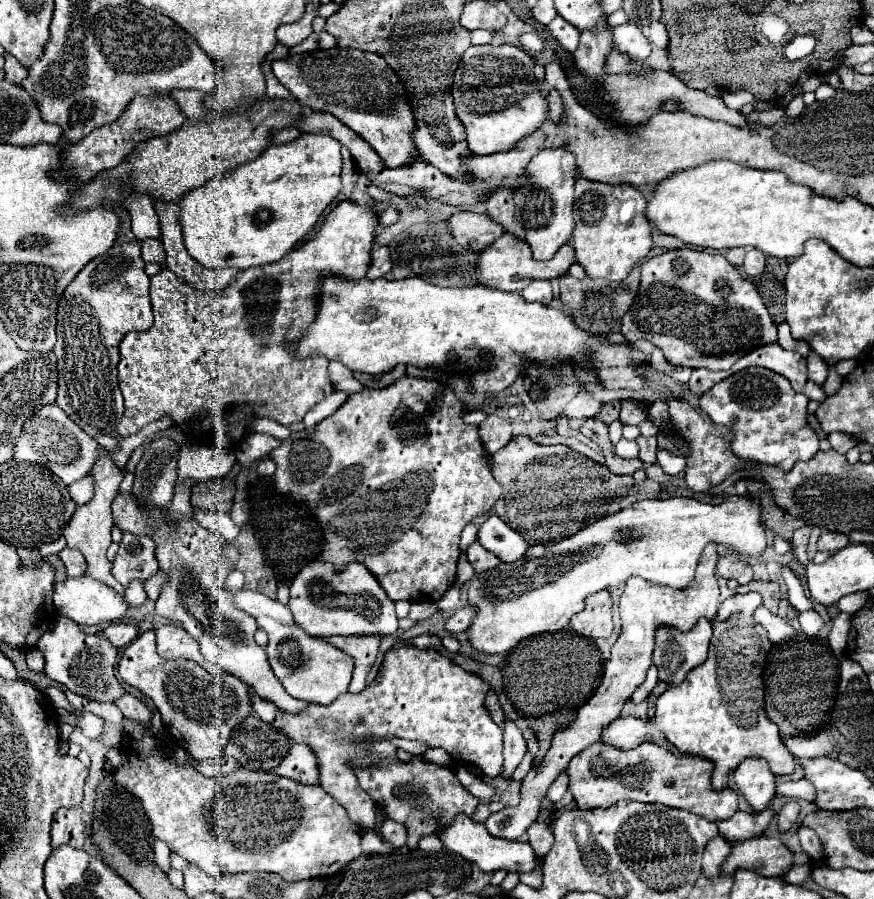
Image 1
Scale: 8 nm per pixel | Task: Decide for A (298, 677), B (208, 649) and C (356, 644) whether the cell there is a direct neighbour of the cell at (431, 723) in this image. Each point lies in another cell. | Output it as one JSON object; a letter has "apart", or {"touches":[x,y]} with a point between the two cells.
{"A":{"touches":[331,702]},"B":{"touches":[275,705]},"C":{"touches":[360,691]}}

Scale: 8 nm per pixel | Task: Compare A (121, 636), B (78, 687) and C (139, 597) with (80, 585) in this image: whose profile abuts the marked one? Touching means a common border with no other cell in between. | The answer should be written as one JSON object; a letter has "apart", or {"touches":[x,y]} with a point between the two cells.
{"A":{"touches":[115,622]},"B":{"touches":[68,618]},"C":{"touches":[126,601]}}

